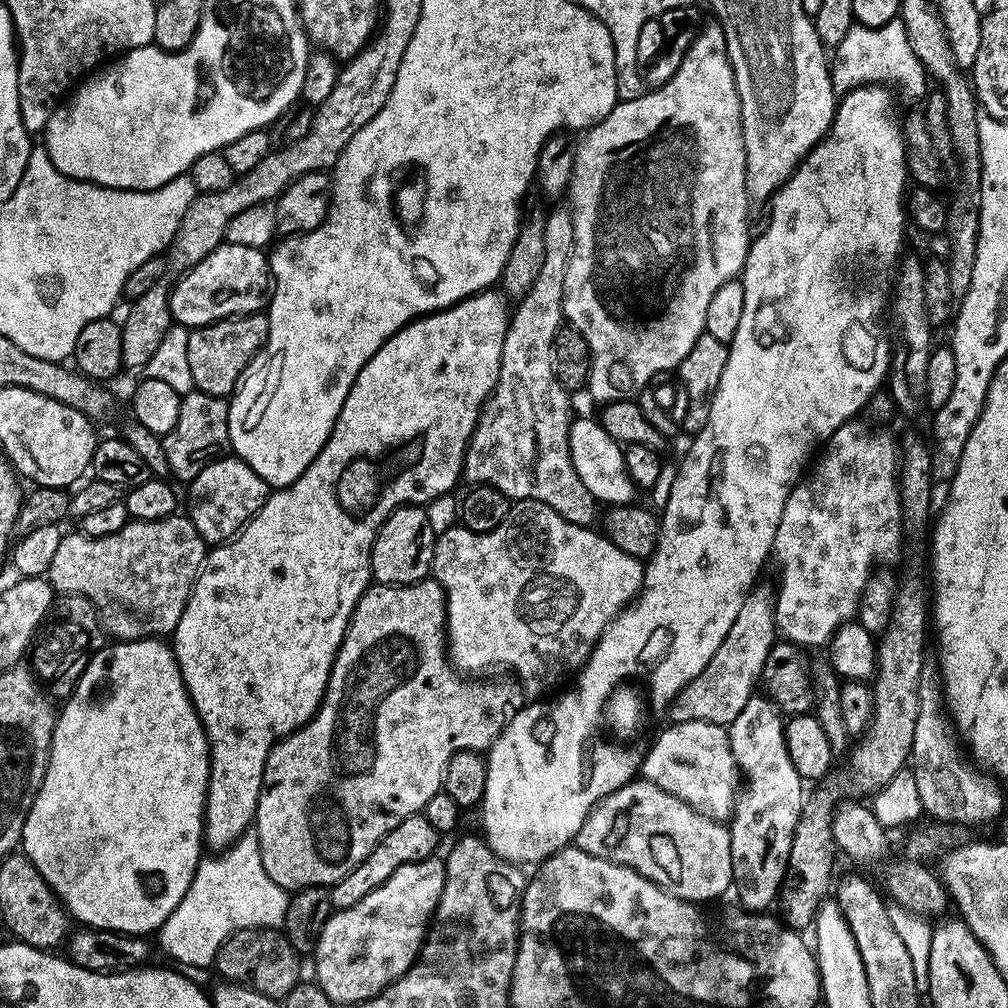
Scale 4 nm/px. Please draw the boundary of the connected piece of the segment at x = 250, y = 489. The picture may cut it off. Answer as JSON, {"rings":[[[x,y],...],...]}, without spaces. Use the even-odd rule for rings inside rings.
{"rings":[[[228,454],[206,466],[187,485],[188,509],[186,515],[205,545],[215,546],[232,539],[254,513],[268,501],[270,486],[252,467],[235,455]]]}

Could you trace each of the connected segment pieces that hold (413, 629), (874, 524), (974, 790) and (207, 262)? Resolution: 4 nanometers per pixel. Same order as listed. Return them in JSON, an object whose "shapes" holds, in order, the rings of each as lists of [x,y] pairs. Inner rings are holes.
{"shapes":[[[[425,578],[417,584],[373,583],[358,598],[354,614],[342,638],[342,646],[332,663],[320,709],[297,732],[277,740],[266,758],[264,785],[256,807],[254,831],[258,834],[258,846],[262,850],[262,866],[266,869],[266,874],[270,874],[270,879],[278,882],[278,886],[282,886],[285,890],[318,888],[337,884],[339,880],[346,878],[346,874],[354,871],[372,853],[374,846],[378,846],[380,839],[390,830],[394,830],[394,826],[398,826],[398,822],[423,813],[426,802],[430,802],[434,794],[442,791],[447,764],[454,753],[458,751],[483,753],[491,748],[493,742],[502,734],[504,727],[514,718],[514,714],[524,707],[526,693],[515,679],[484,680],[481,684],[463,684],[460,680],[452,680],[454,669],[446,649],[447,622],[448,603],[442,586],[435,578]]],[[[847,423],[840,427],[826,442],[824,457],[817,464],[815,461],[807,475],[797,480],[786,498],[786,506],[782,506],[782,518],[772,543],[771,559],[774,564],[776,560],[780,571],[780,585],[774,588],[776,630],[787,643],[805,649],[827,645],[832,635],[857,615],[872,563],[875,560],[880,564],[894,563],[900,556],[900,543],[906,537],[900,509],[897,441],[892,441],[888,432],[854,425]]],[[[926,668],[919,680],[918,720],[914,726],[914,742],[910,757],[910,771],[918,789],[921,811],[933,821],[943,824],[962,824],[969,828],[974,824],[986,824],[994,821],[1004,808],[1003,789],[999,781],[978,769],[973,763],[960,758],[960,750],[956,746],[957,737],[950,731],[950,720],[946,713],[943,689],[937,673]]],[[[227,242],[216,247],[177,280],[180,281],[171,285],[168,294],[168,309],[176,324],[189,330],[215,320],[264,312],[274,287],[269,257],[261,249]]]]}

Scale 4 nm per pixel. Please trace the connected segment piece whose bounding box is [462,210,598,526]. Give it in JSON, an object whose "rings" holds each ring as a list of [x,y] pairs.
{"rings":[[[571,211],[556,212],[546,219],[546,259],[527,295],[511,313],[498,382],[480,411],[474,434],[464,455],[463,479],[492,484],[509,501],[537,500],[550,506],[571,524],[597,523],[598,501],[582,486],[582,478],[570,462],[568,425],[574,419],[568,405],[570,392],[556,378],[556,338],[565,327],[564,287],[574,250]]]}

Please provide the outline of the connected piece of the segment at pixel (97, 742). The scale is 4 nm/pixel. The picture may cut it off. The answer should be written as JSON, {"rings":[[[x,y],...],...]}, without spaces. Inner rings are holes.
{"rings":[[[145,638],[143,640],[125,640],[123,642],[112,642],[109,648],[104,648],[88,665],[84,668],[84,673],[80,676],[80,681],[76,684],[76,689],[72,692],[72,697],[64,704],[64,709],[59,709],[56,717],[56,729],[52,735],[52,749],[50,750],[50,758],[48,759],[48,769],[44,775],[42,786],[38,790],[38,794],[32,803],[32,809],[28,815],[28,823],[26,825],[26,844],[28,840],[28,848],[26,854],[34,862],[36,869],[42,874],[42,878],[46,878],[46,882],[55,890],[56,895],[60,898],[60,903],[68,909],[68,915],[73,921],[79,922],[81,925],[98,928],[106,932],[122,932],[125,936],[143,936],[147,937],[148,932],[155,933],[166,922],[166,918],[170,918],[170,914],[174,914],[174,906],[178,906],[178,902],[182,902],[182,898],[186,898],[186,890],[190,890],[190,882],[194,878],[196,868],[202,859],[202,851],[205,847],[204,843],[204,803],[208,797],[208,735],[204,732],[202,722],[198,718],[198,714],[192,705],[192,699],[188,697],[188,692],[184,688],[182,682],[182,674],[180,667],[176,661],[176,653],[163,639]]]}

